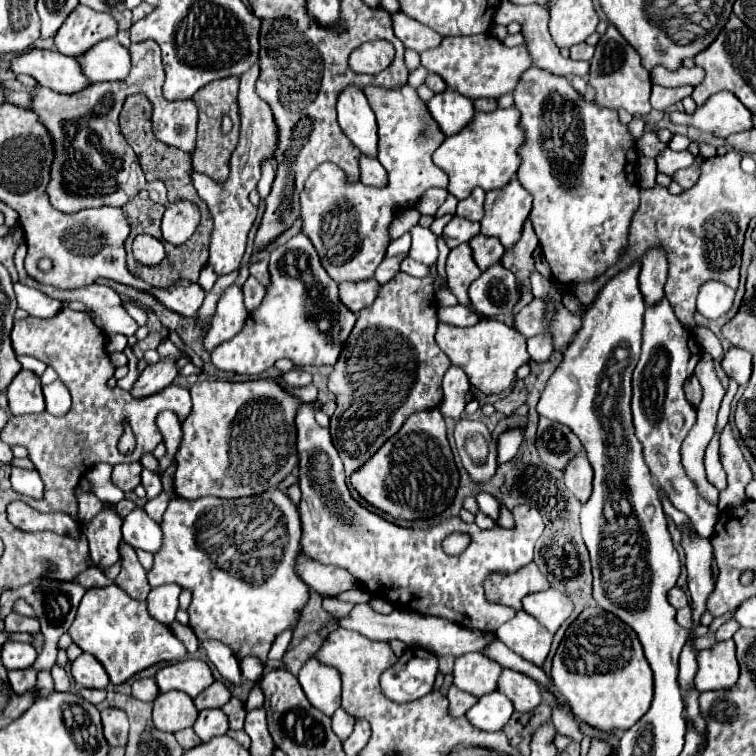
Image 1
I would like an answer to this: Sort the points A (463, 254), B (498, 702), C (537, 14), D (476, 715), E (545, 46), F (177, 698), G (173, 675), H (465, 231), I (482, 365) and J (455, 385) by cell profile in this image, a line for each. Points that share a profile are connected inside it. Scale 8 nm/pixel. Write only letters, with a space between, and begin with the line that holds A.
A
B D
C E
F
G
H
I
J

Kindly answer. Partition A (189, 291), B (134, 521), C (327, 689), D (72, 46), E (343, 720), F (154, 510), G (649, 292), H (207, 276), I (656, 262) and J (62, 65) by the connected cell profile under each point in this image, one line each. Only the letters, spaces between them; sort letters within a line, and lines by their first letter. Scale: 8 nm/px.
A
B
C
D
E
F
G I
H
J

